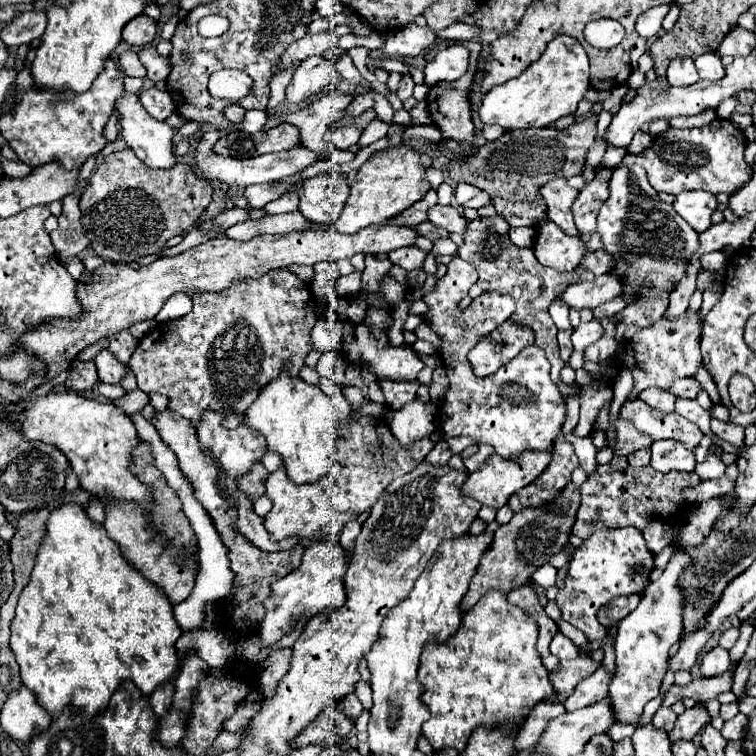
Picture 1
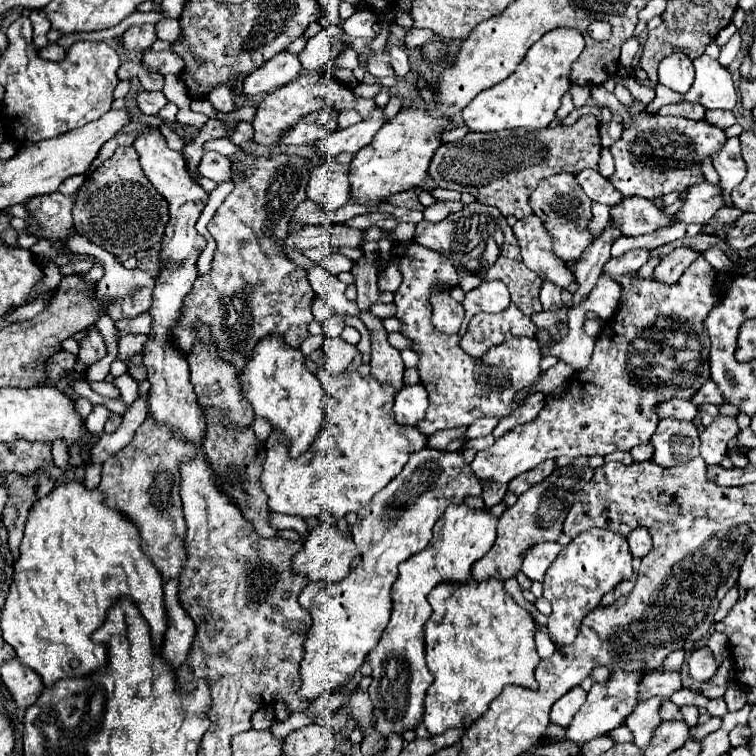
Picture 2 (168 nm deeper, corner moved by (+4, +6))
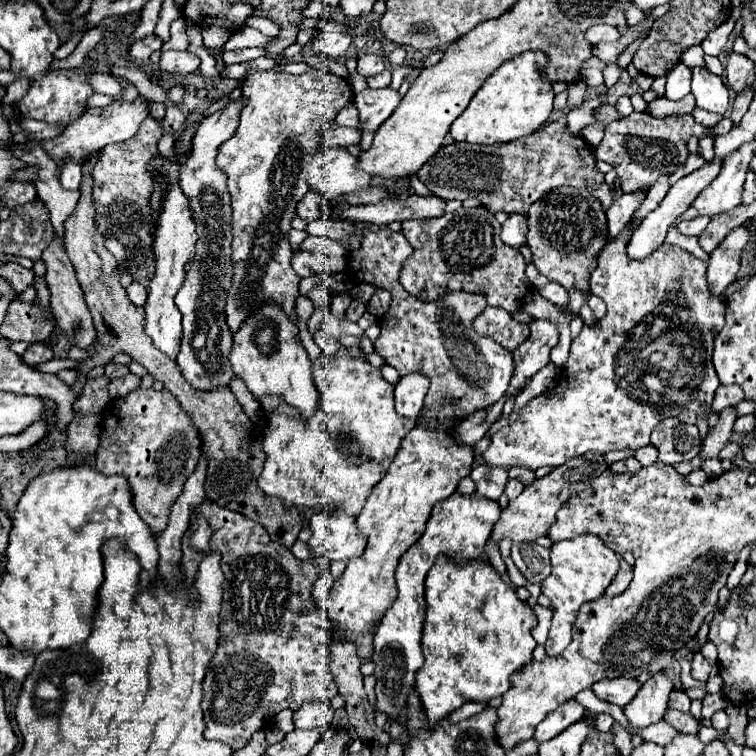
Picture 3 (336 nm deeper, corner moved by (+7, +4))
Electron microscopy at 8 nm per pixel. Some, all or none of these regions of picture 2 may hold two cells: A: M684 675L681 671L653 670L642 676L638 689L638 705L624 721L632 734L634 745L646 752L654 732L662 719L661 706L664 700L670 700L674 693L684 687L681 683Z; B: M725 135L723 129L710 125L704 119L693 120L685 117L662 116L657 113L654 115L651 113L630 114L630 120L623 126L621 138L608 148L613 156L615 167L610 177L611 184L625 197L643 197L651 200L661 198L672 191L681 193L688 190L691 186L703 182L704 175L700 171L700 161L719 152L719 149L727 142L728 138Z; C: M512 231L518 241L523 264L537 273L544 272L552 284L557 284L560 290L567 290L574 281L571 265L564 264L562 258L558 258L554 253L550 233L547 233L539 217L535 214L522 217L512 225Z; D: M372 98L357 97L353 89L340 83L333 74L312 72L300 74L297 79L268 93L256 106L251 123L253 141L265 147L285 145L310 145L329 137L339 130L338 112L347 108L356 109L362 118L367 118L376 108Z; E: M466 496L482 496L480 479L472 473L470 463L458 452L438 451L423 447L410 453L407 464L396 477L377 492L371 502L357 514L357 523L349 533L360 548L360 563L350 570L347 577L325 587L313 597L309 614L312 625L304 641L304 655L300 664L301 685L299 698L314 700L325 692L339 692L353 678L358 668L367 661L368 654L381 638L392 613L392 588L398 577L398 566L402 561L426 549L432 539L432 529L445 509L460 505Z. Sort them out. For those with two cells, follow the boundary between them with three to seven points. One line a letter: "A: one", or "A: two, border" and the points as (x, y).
A: two, border (664, 699), (660, 695), (656, 695), (638, 700)
B: one
C: one
D: two, border (338, 111), (328, 107), (310, 112), (283, 134), (280, 139), (281, 142)
E: one

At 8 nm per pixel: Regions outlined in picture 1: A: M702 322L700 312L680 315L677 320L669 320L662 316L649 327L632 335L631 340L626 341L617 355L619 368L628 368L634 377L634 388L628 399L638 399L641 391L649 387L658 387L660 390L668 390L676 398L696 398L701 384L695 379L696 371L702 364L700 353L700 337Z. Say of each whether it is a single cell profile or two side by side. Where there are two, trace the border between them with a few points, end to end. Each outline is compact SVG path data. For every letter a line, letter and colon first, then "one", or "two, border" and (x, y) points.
A: two, border (694, 377), (678, 377), (668, 390)

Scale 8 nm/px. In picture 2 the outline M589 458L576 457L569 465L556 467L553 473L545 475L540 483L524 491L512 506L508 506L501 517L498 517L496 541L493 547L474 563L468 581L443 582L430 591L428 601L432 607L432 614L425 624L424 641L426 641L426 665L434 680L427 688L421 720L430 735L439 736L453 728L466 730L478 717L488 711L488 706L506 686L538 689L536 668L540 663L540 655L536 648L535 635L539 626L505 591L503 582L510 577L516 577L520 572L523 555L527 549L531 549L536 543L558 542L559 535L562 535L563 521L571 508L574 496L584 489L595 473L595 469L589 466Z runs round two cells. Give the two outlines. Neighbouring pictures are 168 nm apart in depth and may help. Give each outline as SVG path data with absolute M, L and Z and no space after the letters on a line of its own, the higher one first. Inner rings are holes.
M576 457L569 465L556 467L553 473L545 475L540 483L524 491L512 506L508 506L501 517L498 517L493 547L474 563L471 578L475 581L485 581L489 577L496 577L504 582L510 577L516 577L520 572L523 555L527 549L531 549L536 543L558 542L559 535L562 535L563 521L571 508L574 496L584 489L595 473L595 469L589 466L589 458Z
M489 577L485 581L470 578L464 583L443 582L429 593L432 614L425 624L424 641L426 665L434 680L427 688L421 721L432 736L442 735L453 728L469 728L478 717L488 711L488 706L506 686L538 689L536 668L540 663L540 655L536 648L535 635L539 626L503 586L503 582L496 577Z

